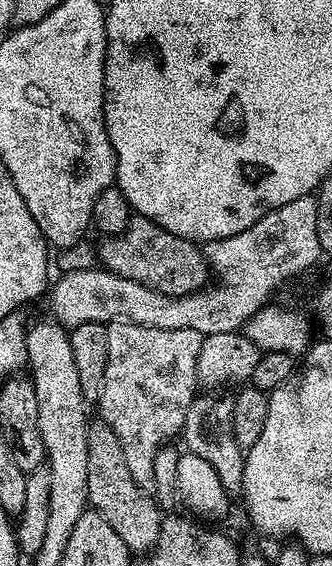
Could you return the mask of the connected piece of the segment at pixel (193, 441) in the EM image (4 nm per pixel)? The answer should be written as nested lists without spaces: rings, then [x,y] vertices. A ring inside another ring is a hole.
[[[203,392],[195,397],[189,408],[189,416],[185,416],[185,424],[181,431],[181,439],[190,453],[201,456],[208,464],[213,464],[213,472],[221,476],[221,484],[227,489],[228,495],[235,496],[243,489],[243,473],[245,472],[244,447],[237,444],[233,436],[234,397],[227,398],[223,392]]]

